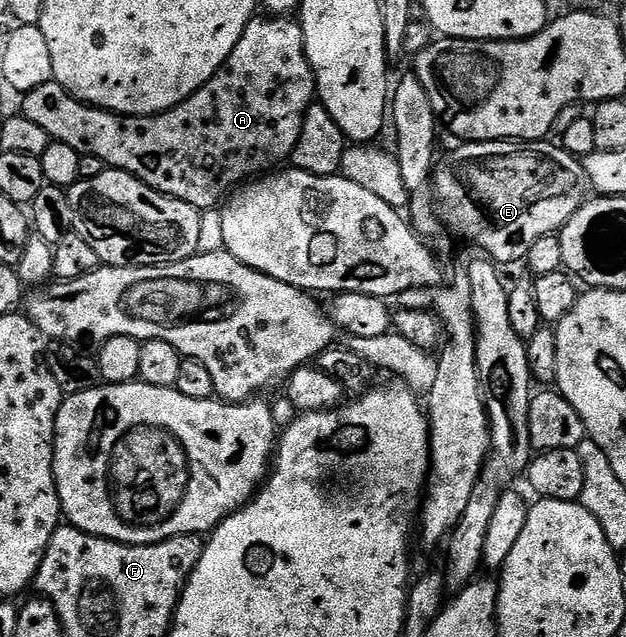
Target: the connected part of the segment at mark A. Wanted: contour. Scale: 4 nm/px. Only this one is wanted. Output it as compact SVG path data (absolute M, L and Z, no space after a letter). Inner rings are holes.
M255 17L244 29L240 41L236 41L236 49L224 61L224 65L213 75L196 94L190 95L182 103L177 103L171 111L161 111L159 115L148 115L145 117L131 117L129 115L115 115L113 111L103 111L101 107L92 107L74 98L67 93L59 83L53 81L40 85L36 89L25 92L26 99L20 107L21 114L25 115L28 121L44 129L44 133L50 135L55 143L63 143L72 149L76 149L79 155L95 155L107 168L116 171L127 171L130 175L136 176L144 181L152 189L156 189L162 195L170 195L173 199L184 201L188 205L198 208L204 212L217 208L227 198L228 193L233 192L239 185L277 168L279 165L291 158L294 154L294 146L300 137L302 122L306 111L312 106L316 99L316 88L314 85L314 73L310 70L310 63L306 60L306 50L302 44L302 29L297 22L293 23L290 17Z

